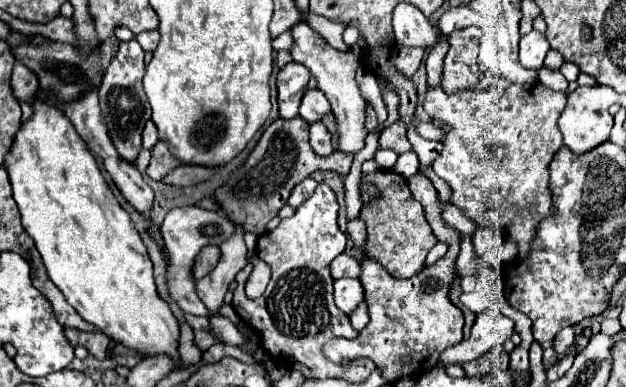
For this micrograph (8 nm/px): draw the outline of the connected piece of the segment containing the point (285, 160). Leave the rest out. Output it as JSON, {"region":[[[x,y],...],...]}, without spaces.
{"region":[[[301,117],[295,119],[275,119],[257,141],[249,157],[237,167],[229,179],[213,191],[213,199],[219,209],[245,231],[255,235],[265,233],[265,225],[279,213],[279,209],[287,203],[293,187],[307,179],[313,171],[337,171],[347,173],[351,167],[351,153],[337,153],[333,157],[317,157],[309,145],[309,123]]]}

